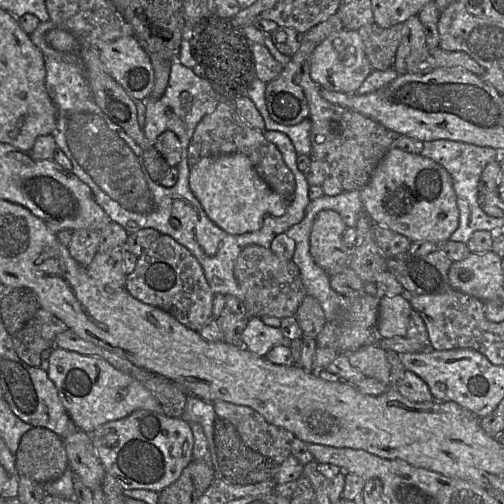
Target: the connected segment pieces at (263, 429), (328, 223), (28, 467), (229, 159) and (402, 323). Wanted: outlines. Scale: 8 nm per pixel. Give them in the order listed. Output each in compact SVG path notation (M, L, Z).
M224 401L212 403L216 415L229 421L237 430L243 443L281 464L291 455L291 443L295 435L268 423L265 418L250 407Z
M334 210L320 211L313 221L310 253L314 262L330 276L348 267L350 256L343 244L346 229L346 223Z
M33 427L22 436L15 463L19 475L38 484L55 481L69 469L63 438L44 427Z
M241 153L200 159L190 169L189 187L212 222L231 235L261 229L265 217L284 215L289 204L268 186L254 169L250 159Z
M406 295L380 296L378 339L405 337L412 311L413 308Z

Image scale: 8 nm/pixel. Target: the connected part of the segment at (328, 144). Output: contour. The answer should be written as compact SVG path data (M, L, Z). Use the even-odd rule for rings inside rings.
M338 14L319 23L303 34L299 50L291 57L295 64L295 82L301 86L309 105L311 120L311 145L313 159L326 162L330 175L344 191L361 190L369 182L375 168L394 146L396 136L379 122L349 108L330 103L321 96L321 89L310 73L311 56L315 48L329 35L338 32L344 25Z

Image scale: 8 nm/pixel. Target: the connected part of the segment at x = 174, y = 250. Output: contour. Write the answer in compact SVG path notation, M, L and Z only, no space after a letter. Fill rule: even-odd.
M161 234L150 248L138 257L135 269L126 276L127 291L139 301L160 308L187 328L199 332L213 317L214 294L198 260L183 245L168 235Z

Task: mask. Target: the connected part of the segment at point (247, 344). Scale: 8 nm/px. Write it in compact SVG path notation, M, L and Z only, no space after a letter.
M250 317L242 333L243 347L253 354L265 357L277 345L287 344L288 341L279 328L265 325L259 317Z

